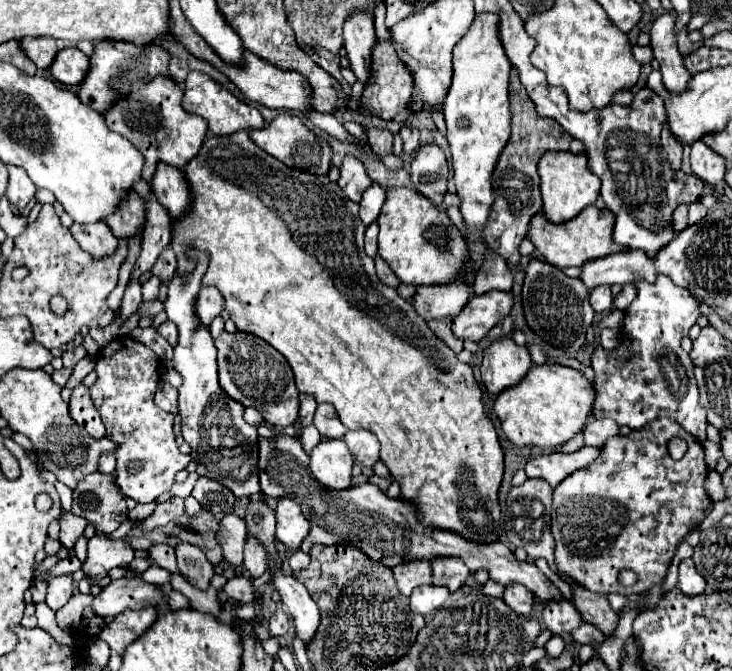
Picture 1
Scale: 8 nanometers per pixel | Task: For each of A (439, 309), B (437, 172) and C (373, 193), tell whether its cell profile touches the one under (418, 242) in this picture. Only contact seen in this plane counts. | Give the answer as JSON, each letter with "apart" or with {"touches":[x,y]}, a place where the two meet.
{"A":{"touches":[438,284]},"B":{"touches":[427,198]},"C":{"touches":[382,205]}}

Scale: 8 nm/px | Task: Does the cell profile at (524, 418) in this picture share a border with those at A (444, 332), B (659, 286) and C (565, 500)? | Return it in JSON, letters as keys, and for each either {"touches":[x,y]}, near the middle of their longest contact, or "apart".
{"A":"apart","B":{"touches":[596,394]},"C":"apart"}

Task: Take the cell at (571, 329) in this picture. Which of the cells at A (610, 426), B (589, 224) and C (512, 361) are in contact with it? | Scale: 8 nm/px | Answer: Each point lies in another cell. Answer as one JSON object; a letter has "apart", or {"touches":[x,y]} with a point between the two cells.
{"A":"apart","B":{"touches":[550,263]},"C":"apart"}

